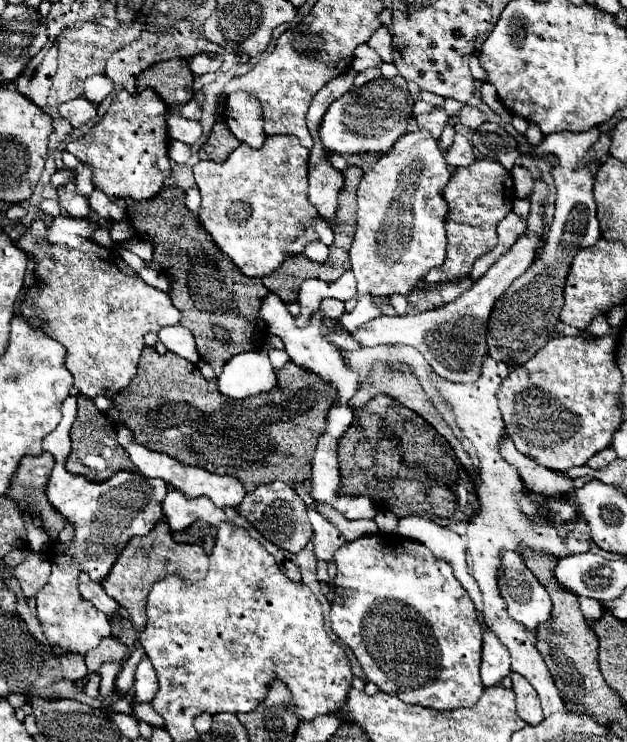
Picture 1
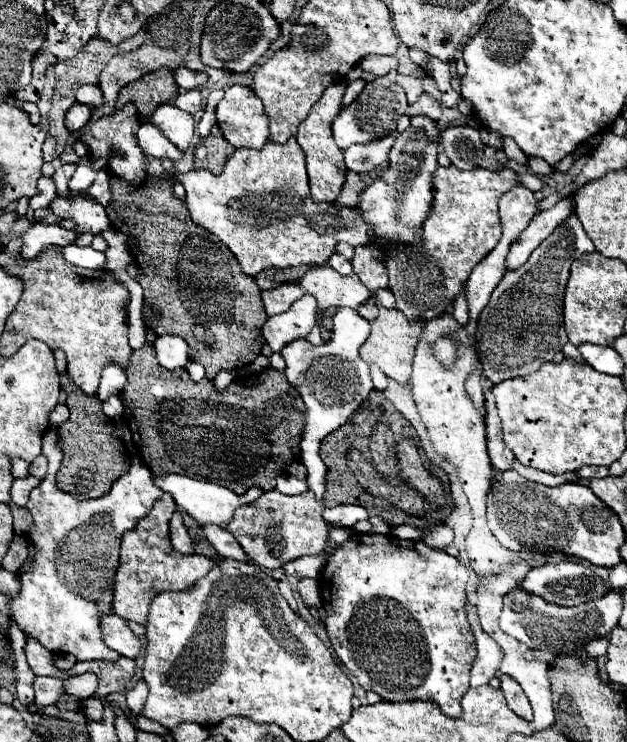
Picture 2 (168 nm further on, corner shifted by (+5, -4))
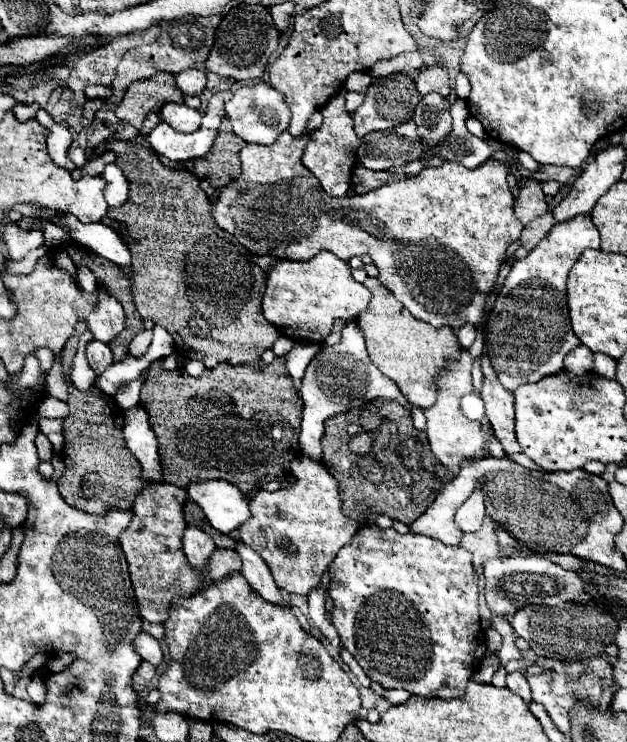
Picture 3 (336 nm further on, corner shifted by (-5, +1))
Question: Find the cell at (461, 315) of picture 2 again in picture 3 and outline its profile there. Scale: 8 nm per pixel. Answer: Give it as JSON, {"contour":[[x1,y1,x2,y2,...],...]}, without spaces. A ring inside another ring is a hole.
{"contour":[[465,324,465,326,461,326,461,328,457,330,457,338,459,338,461,346,467,346,467,348,473,344,475,334,477,334,477,330,475,330,473,324]]}

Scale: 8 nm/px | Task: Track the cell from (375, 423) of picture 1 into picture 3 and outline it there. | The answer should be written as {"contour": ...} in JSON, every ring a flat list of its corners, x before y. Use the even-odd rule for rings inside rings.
{"contour":[[371,400,361,408,349,410,345,414,337,414,325,422,325,434,321,438,323,446,323,464,331,476,337,478,339,494,343,502,345,516,363,516,369,524,373,524,375,516,387,514,389,518,397,518,403,524,411,524,419,518,433,498,441,492,445,484,451,482,453,474,431,454,427,434,413,426,411,414,393,400]]}

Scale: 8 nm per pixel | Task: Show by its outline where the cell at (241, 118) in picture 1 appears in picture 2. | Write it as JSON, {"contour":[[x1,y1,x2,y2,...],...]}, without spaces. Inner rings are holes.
{"contour":[[233,85,217,105,217,125,233,147,261,149,269,141,269,119,261,99,245,85]]}

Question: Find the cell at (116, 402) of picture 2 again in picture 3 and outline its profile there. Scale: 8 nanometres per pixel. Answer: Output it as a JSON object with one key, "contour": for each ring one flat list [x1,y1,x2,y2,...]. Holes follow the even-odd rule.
{"contour":[[135,380,135,382,131,382,131,384,125,384,125,386,121,386,121,388,117,390,115,402,117,402,123,410,129,410,129,408,133,408,133,406,139,404,139,392,141,392,141,382,139,382,139,380]]}

